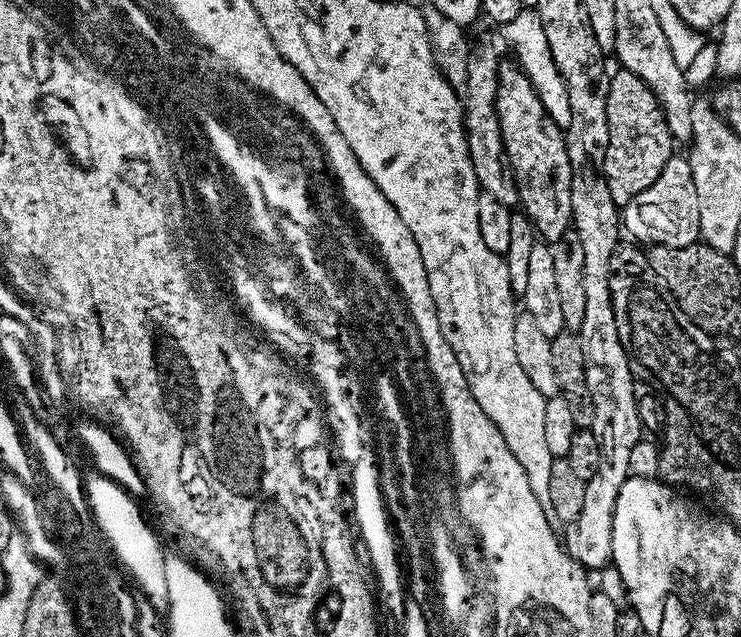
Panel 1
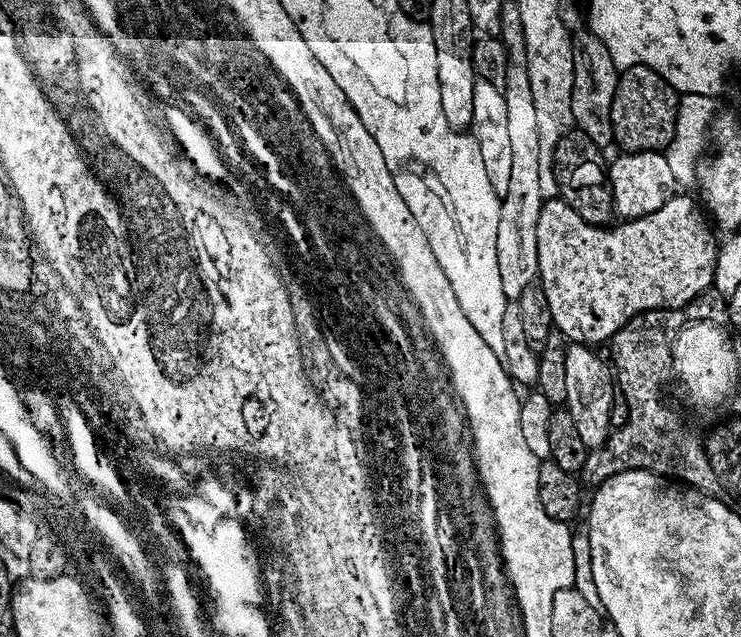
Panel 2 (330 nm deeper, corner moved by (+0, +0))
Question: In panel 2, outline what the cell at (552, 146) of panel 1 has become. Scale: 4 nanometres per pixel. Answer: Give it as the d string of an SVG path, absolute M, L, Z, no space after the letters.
M683 194L674 195L658 210L654 210L645 216L640 216L637 220L625 219L620 222L617 228L612 228L613 226L591 224L582 218L578 218L576 211L563 198L545 199L538 214L538 282L546 294L546 302L550 302L550 314L552 315L555 331L563 334L565 341L573 344L600 346L603 340L604 343L611 341L613 334L618 330L622 330L622 326L626 326L626 322L630 322L635 316L640 316L644 312L655 312L657 309L683 309L696 296L713 287L716 275L718 240L716 244L711 230L708 229L710 220L706 215L705 209L695 199L693 200L688 196L683 196Z

